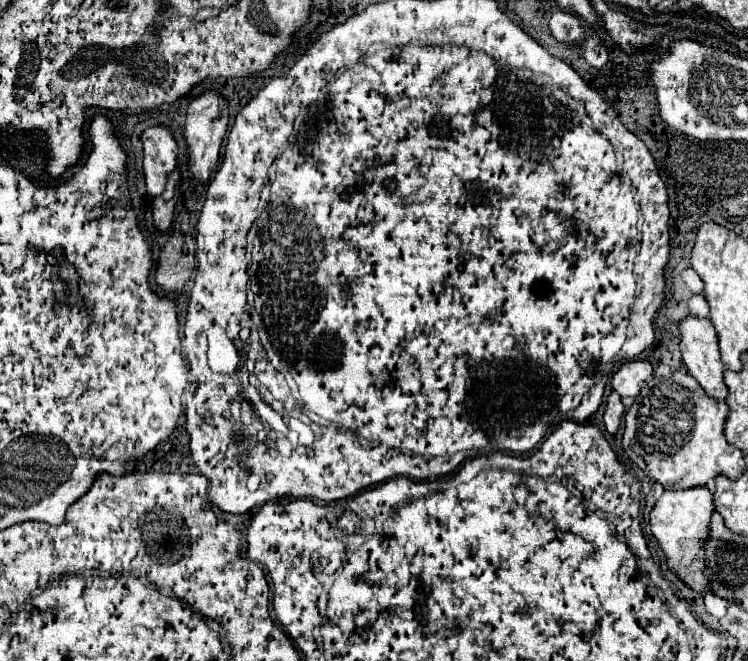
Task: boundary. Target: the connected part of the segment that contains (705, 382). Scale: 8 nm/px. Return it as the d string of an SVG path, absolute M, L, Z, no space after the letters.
M688 315L678 323L680 329L680 353L682 353L682 363L686 365L688 373L700 383L700 387L714 399L724 401L728 395L728 389L724 385L722 373L724 373L724 363L720 359L718 351L718 339L712 323L708 319L700 319L696 315Z

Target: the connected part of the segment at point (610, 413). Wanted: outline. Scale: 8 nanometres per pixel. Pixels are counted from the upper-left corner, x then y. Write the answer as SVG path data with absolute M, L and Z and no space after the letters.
M612 391L606 399L606 413L604 413L606 431L614 435L622 423L622 417L624 417L624 407L620 403L620 395L616 395L616 391Z

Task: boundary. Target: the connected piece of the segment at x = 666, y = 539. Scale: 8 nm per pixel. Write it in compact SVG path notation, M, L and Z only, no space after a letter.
M692 487L688 491L664 491L650 511L652 533L668 557L668 567L678 573L682 581L694 591L708 589L708 577L704 577L704 553L702 541L708 537L708 523L714 513L712 491L708 487Z

